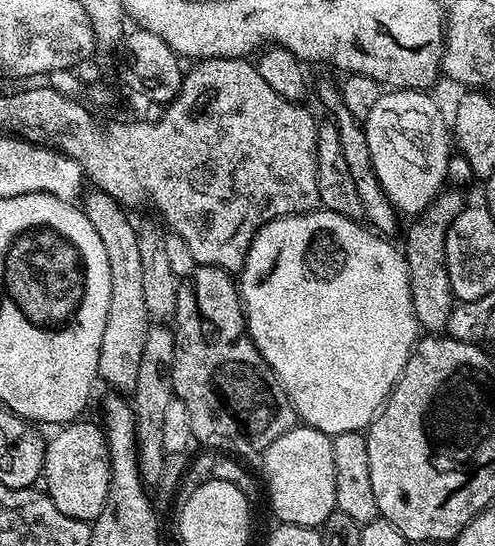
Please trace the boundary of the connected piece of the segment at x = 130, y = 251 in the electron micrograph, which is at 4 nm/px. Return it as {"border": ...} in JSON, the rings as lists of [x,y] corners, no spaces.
{"border":[[[98,188],[86,191],[81,209],[89,216],[89,224],[93,224],[97,236],[101,236],[101,244],[105,244],[105,253],[109,255],[110,304],[101,342],[101,356],[98,357],[100,379],[117,388],[131,390],[136,384],[145,336],[151,325],[150,314],[145,308],[137,226],[127,219],[128,211],[121,208],[113,196]]]}

